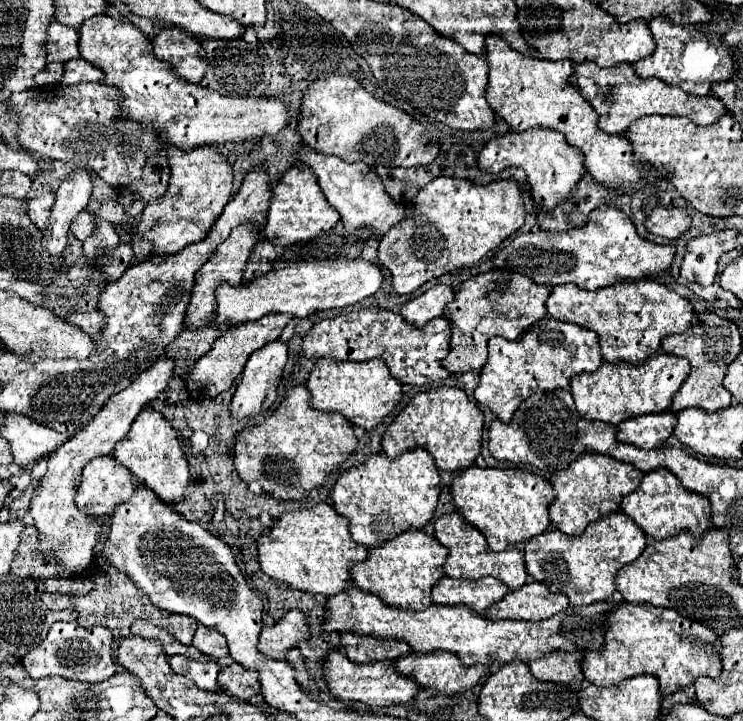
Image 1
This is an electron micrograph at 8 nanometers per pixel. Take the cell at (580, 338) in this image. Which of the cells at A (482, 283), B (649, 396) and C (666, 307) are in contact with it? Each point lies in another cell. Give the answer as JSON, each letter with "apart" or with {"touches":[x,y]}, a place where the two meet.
{"A":{"touches":[508,339]},"B":{"touches":[585,372]},"C":{"touches":[581,326]}}

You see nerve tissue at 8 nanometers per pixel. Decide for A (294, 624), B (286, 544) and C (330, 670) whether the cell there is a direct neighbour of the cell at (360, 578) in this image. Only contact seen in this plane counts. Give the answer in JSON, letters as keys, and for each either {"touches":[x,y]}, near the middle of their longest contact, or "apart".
{"A":"apart","B":{"touches":[355,563]},"C":"apart"}

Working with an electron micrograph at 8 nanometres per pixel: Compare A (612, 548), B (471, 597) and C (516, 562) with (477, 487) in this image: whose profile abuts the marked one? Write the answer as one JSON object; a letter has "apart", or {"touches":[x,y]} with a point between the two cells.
{"A":{"touches":[539,534]},"B":"apart","C":{"touches":[482,533]}}

